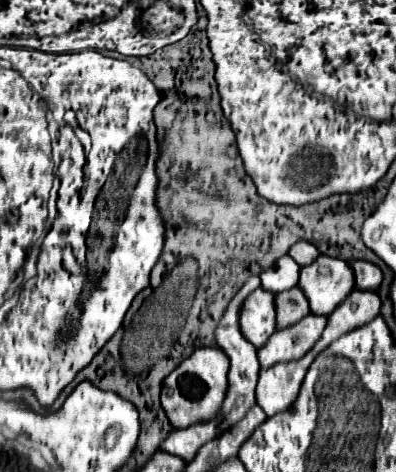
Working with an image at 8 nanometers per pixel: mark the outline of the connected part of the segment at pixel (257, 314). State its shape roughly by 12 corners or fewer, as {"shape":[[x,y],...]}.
{"shape":[[257,288],[241,310],[241,332],[257,348],[277,330],[275,294]]}

